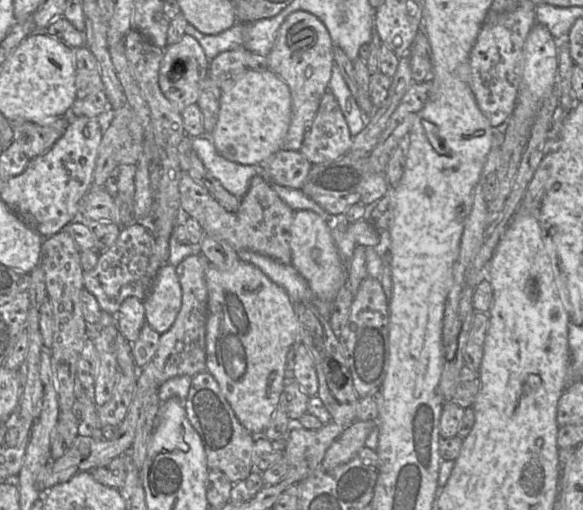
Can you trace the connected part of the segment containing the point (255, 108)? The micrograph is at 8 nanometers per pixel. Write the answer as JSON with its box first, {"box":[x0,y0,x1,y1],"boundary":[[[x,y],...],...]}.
{"box":[211,69,291,165],"boundary":[[[247,69],[229,90],[221,91],[219,116],[211,138],[219,155],[242,165],[264,164],[280,149],[291,121],[291,94],[273,71]]]}

